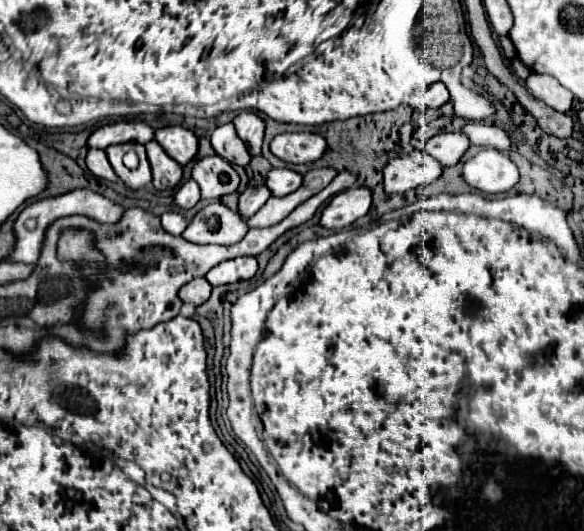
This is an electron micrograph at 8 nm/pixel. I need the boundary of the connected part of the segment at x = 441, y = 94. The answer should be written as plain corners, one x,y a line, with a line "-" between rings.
434,83
434,85
430,85
428,97
424,99
424,103
426,103
428,107
440,107
440,105
444,105
448,99
450,99
450,97
448,97
448,89
446,89
442,83

